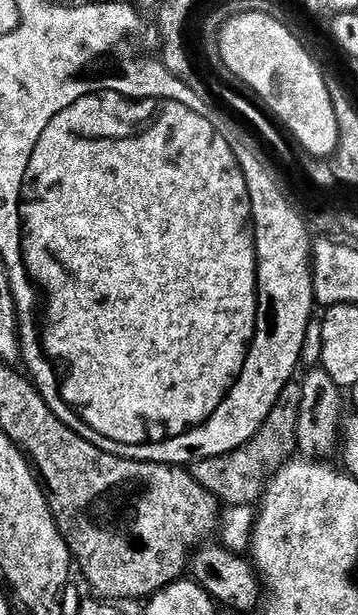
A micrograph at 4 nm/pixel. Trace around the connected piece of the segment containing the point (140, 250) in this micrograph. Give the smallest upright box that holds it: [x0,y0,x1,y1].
[23,94,259,446]

